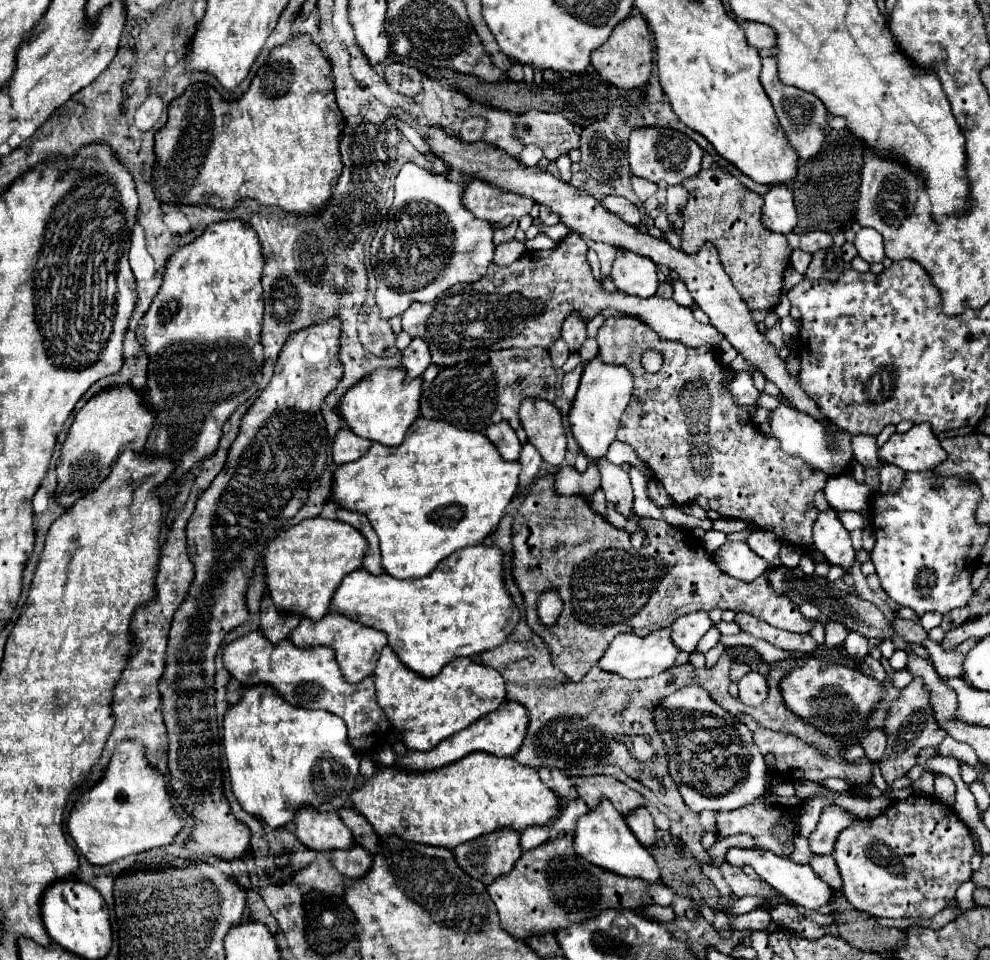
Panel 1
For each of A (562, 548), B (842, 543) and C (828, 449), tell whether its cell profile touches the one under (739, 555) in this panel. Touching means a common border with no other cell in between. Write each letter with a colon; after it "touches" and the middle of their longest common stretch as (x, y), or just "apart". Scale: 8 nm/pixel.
A: touches (732, 575)
B: apart
C: apart

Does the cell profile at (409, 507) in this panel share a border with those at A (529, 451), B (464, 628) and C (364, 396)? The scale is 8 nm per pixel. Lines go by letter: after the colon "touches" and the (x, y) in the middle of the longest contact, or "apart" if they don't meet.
A: touches (518, 475)
B: touches (436, 565)
C: touches (402, 441)

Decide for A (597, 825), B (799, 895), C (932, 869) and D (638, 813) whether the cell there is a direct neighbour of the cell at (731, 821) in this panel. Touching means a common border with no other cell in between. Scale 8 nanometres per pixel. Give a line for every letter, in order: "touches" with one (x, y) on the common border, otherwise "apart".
A: apart
B: touches (771, 851)
C: apart
D: apart

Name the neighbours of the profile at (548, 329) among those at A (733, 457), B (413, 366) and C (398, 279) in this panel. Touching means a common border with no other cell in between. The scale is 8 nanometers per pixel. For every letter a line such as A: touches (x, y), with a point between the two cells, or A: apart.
A: touches (664, 337)
B: touches (427, 345)
C: touches (450, 287)

